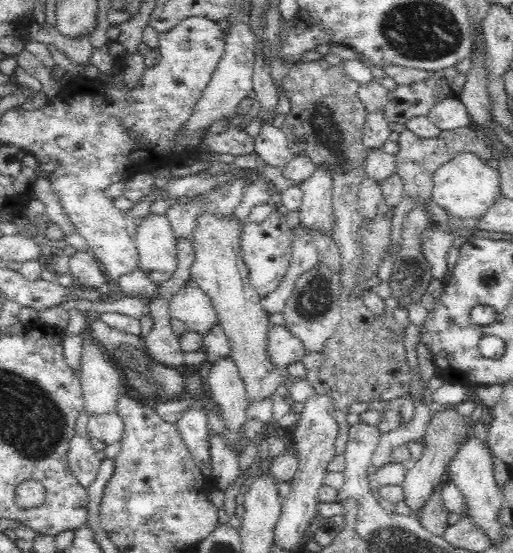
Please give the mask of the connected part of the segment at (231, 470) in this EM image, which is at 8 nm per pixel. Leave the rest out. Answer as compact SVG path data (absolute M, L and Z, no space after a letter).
M217 433L208 434L209 454L213 466L211 475L217 477L217 485L221 491L225 491L229 485L233 485L239 475L239 456L231 452L229 443L225 443L223 436Z

